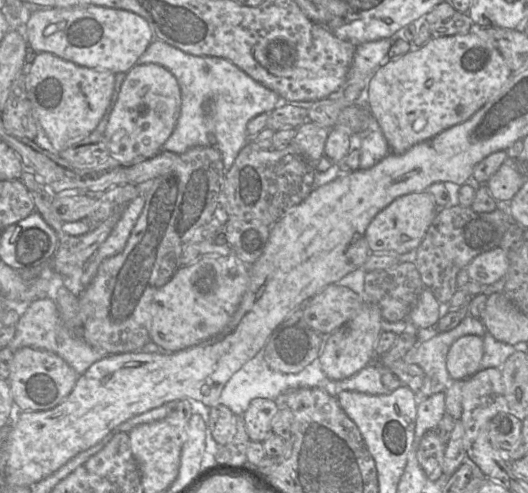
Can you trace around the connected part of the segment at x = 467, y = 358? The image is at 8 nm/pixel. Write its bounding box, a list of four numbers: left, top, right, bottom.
[446,335,484,380]

